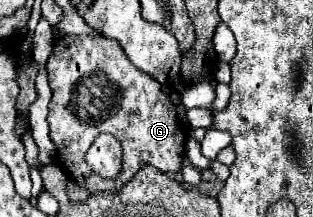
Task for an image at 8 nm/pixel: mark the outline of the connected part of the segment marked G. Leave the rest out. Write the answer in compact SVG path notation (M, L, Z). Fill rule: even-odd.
M86 34L64 36L60 44L54 42L46 72L52 88L48 124L50 138L56 144L54 162L68 178L84 184L94 194L102 190L120 190L144 164L164 174L180 170L190 130L180 94L176 88L164 86L140 72L116 40ZM102 132L112 134L122 144L122 170L116 178L120 182L98 178L84 160L88 148Z

